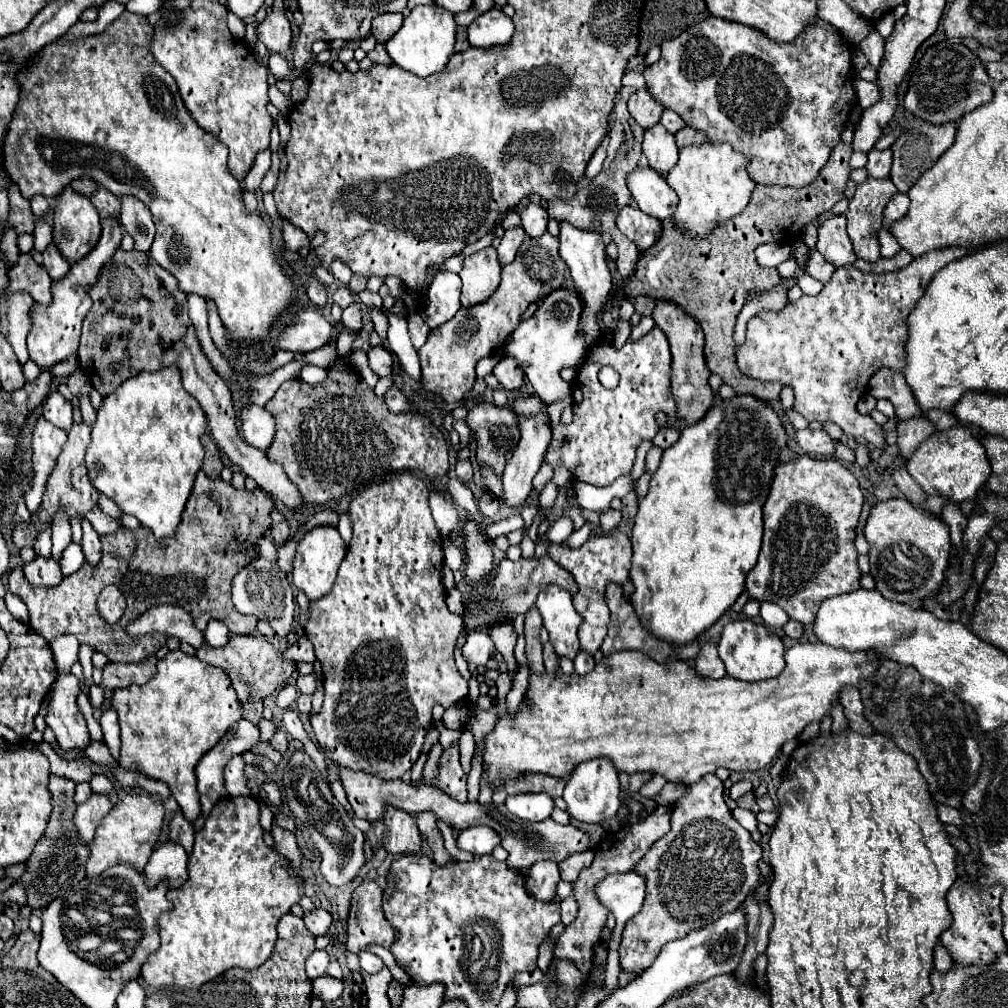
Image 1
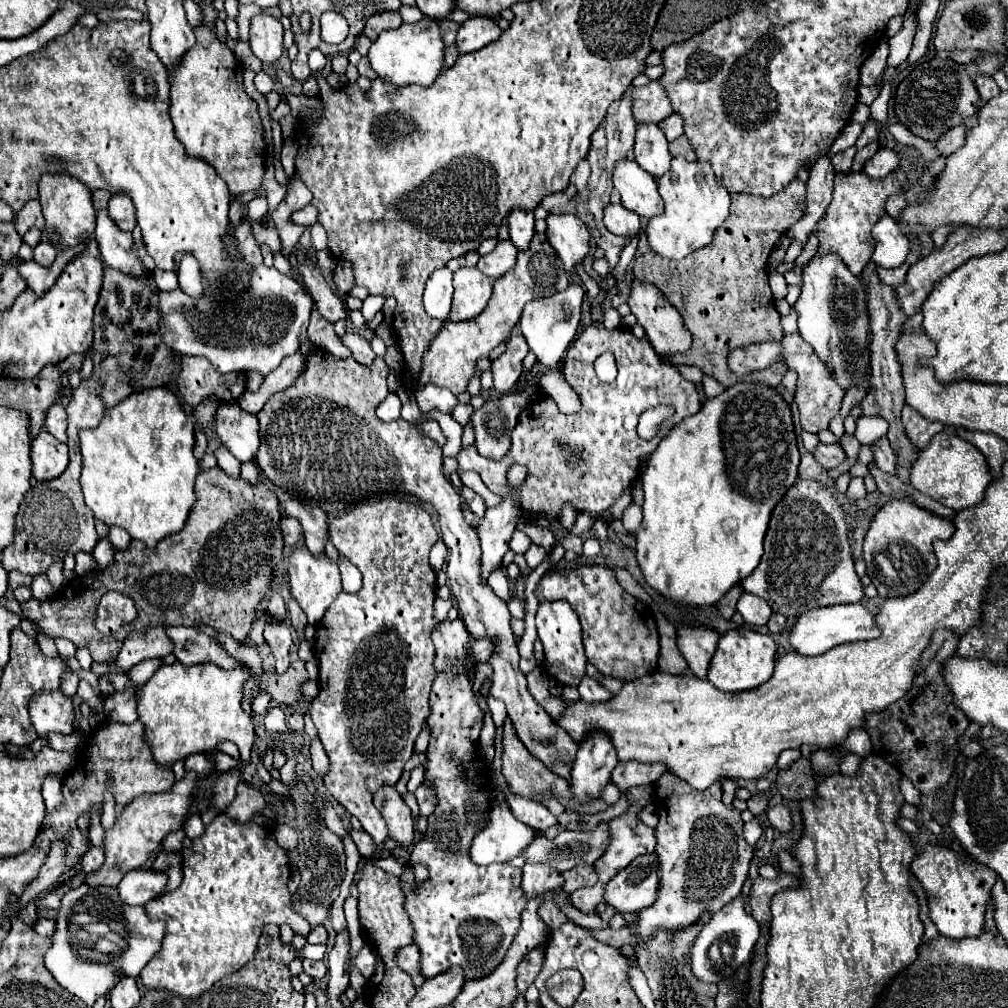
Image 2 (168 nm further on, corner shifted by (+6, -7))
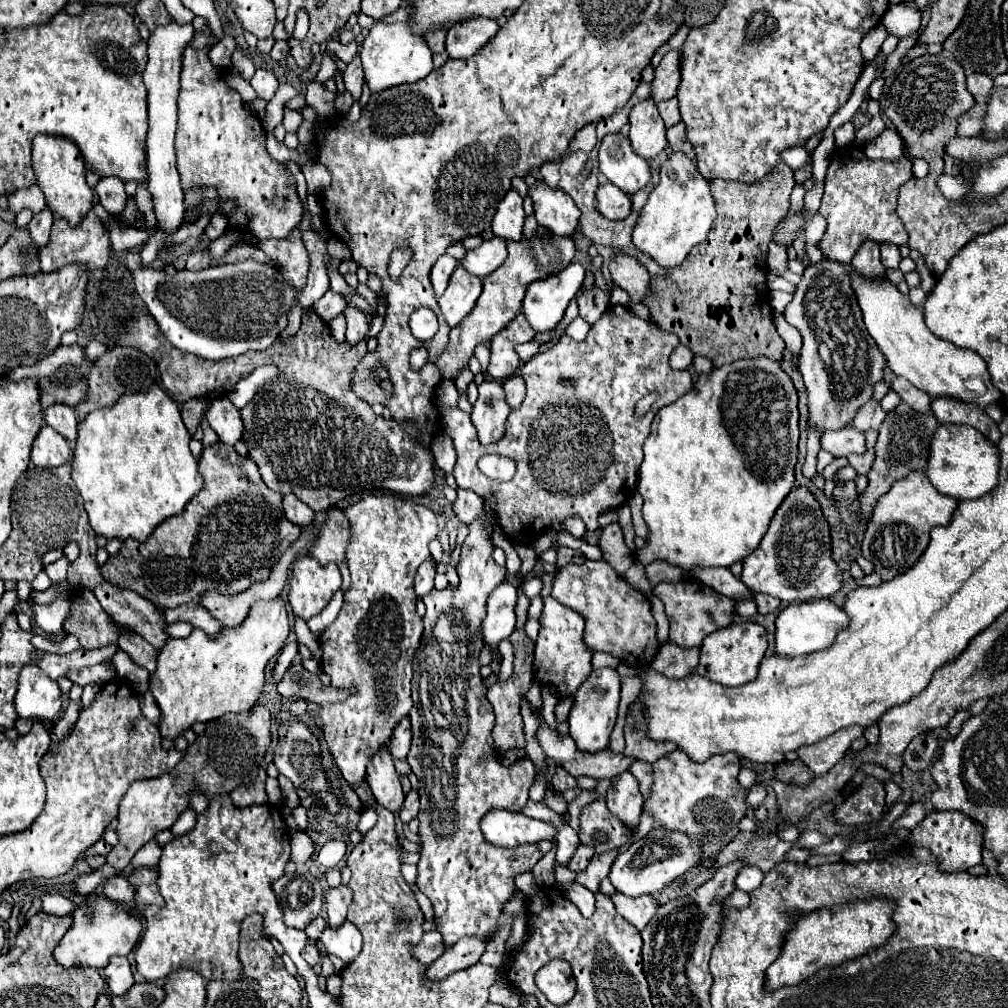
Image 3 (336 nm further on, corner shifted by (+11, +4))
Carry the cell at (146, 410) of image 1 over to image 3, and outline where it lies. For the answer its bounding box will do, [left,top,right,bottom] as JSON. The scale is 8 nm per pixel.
[72,385,204,543]

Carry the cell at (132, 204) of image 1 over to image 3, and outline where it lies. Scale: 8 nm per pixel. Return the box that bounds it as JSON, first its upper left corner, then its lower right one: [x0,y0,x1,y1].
[96,177,128,215]

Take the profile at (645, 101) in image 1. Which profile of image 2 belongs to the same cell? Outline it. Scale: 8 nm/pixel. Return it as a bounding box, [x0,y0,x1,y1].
[633,82,673,124]

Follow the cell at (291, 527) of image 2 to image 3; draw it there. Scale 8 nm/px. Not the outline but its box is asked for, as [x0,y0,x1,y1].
[284,493,316,529]

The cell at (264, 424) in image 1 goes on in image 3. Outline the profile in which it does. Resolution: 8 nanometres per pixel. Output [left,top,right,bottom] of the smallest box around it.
[208,397,244,445]

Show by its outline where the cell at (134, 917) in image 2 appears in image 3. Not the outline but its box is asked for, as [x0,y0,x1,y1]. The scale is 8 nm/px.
[54,897,142,969]

